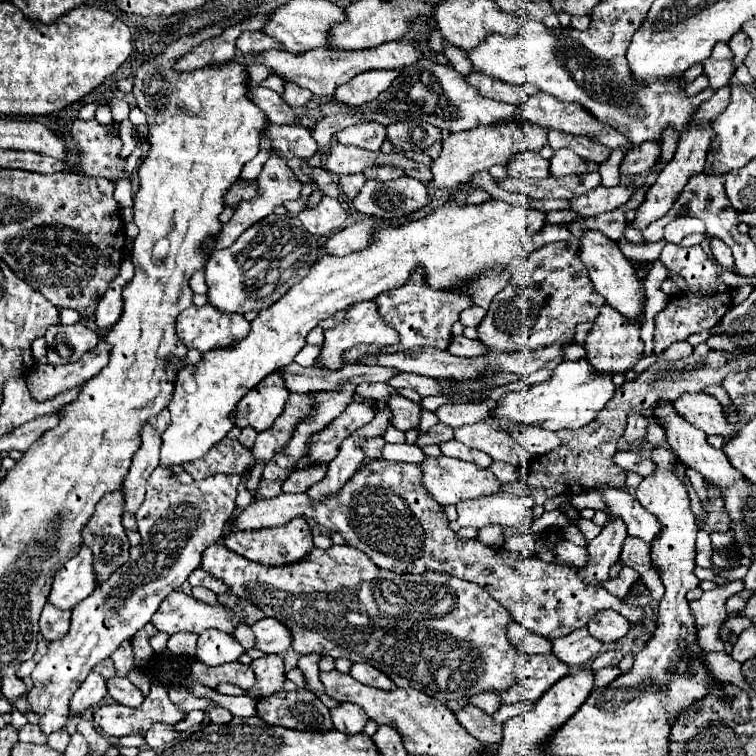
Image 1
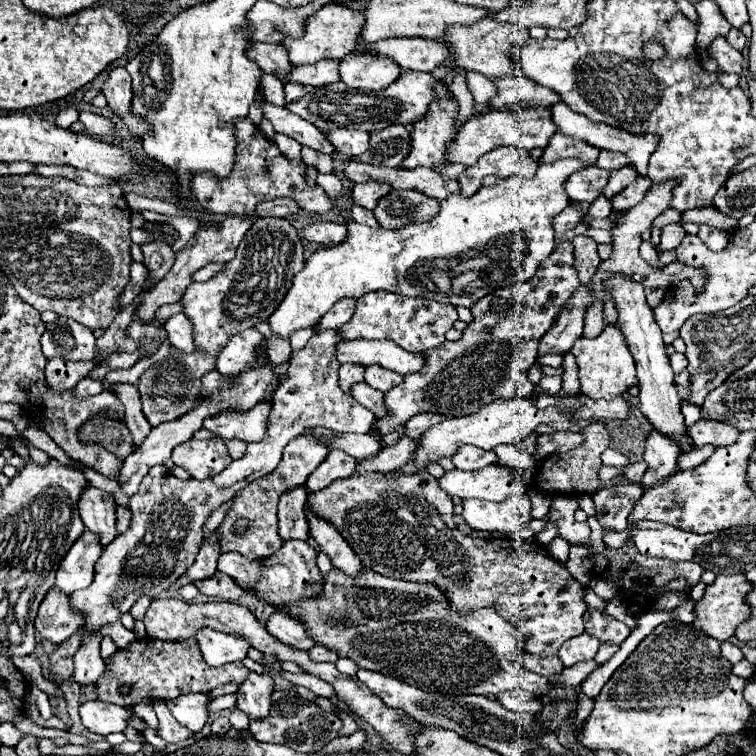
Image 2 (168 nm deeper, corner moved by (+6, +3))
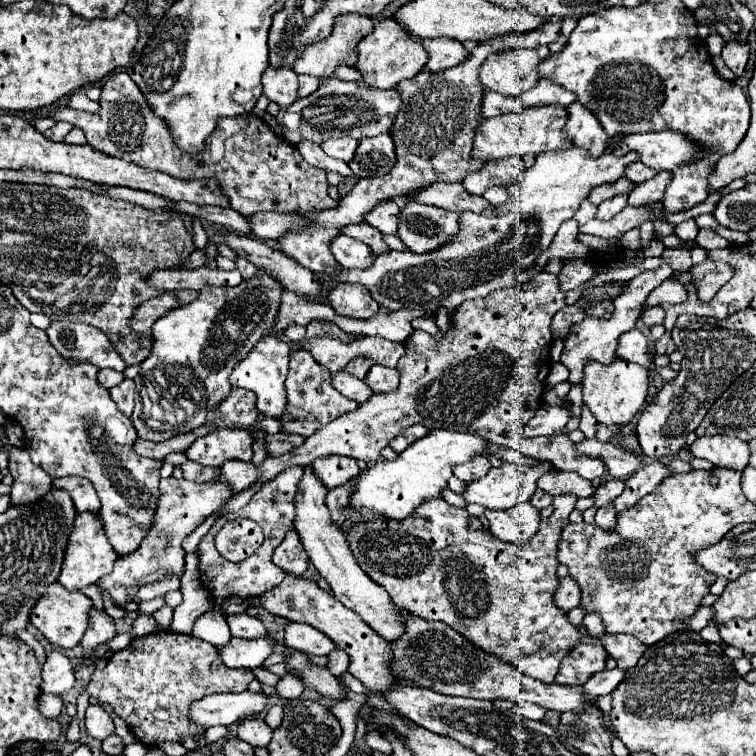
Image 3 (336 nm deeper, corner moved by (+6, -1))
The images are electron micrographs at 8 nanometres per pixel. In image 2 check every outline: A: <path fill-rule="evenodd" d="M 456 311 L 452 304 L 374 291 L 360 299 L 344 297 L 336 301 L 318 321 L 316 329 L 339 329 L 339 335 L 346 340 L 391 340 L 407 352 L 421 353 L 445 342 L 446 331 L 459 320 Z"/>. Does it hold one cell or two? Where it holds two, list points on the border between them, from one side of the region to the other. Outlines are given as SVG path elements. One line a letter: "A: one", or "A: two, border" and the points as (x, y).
A: two, border (357, 299), (351, 318), (339, 329)

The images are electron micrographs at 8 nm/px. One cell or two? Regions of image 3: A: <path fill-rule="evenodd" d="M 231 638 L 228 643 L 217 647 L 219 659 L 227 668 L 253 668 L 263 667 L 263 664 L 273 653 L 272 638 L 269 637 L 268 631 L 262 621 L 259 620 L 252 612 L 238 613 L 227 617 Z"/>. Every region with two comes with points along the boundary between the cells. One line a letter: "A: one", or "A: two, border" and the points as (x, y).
A: two, border (231, 637), (245, 639), (257, 639), (261, 636), (268, 637)

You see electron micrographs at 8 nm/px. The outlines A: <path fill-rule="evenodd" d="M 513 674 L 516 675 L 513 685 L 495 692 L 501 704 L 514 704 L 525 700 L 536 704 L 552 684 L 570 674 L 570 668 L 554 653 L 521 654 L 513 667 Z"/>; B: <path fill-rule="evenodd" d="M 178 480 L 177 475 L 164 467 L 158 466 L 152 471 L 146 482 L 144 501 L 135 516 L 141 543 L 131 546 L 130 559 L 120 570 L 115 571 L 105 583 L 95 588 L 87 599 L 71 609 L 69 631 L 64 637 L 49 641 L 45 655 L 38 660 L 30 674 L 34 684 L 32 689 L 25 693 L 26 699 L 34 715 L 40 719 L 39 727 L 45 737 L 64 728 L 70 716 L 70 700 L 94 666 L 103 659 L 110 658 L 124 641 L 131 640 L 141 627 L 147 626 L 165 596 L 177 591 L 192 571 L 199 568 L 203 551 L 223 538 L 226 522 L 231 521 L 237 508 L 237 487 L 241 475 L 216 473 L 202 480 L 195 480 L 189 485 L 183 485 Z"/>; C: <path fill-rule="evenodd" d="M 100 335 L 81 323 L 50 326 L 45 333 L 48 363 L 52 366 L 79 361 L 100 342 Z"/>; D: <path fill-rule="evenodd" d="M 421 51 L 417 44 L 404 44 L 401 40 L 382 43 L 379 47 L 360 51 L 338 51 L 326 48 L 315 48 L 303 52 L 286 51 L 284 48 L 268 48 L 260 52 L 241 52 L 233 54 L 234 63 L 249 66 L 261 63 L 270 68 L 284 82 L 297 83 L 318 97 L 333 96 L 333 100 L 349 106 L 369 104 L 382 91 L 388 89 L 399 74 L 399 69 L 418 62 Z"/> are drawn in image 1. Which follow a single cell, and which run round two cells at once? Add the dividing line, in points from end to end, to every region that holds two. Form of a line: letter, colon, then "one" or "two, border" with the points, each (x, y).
A: one
B: one
C: one
D: two, border (398, 70), (365, 70), (341, 83), (333, 91), (333, 95)

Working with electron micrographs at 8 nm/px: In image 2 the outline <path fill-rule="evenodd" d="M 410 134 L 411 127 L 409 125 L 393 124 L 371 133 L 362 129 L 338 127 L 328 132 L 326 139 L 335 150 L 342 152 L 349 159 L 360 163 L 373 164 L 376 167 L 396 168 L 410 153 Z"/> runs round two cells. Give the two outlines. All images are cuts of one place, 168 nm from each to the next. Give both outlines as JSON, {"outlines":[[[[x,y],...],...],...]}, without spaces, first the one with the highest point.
{"outlines":[[[[393,124],[370,133],[369,148],[352,160],[376,167],[396,168],[410,153],[409,125]]],[[[338,127],[328,132],[326,139],[335,150],[352,159],[369,148],[370,133],[362,129]]]]}

